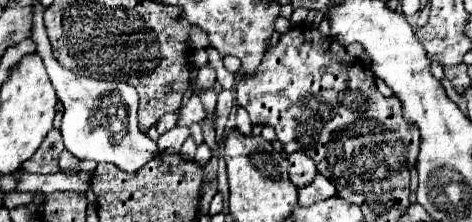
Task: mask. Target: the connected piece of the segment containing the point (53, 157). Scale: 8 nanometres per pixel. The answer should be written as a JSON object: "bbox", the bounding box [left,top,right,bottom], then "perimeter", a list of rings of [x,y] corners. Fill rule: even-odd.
{"bbox":[23,129,65,175],"perimeter":[[[51,129],[49,135],[45,137],[45,141],[41,143],[39,151],[27,163],[23,163],[23,169],[27,173],[43,173],[43,175],[57,173],[59,171],[57,157],[63,149],[65,147],[63,147],[63,141],[61,141],[61,133],[57,129]]]}

